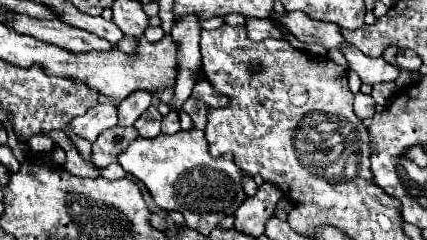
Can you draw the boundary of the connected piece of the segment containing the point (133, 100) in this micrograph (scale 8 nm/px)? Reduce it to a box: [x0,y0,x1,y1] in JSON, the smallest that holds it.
[118,91,152,127]

